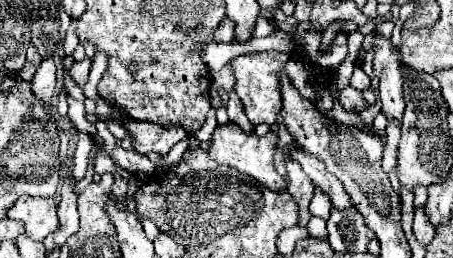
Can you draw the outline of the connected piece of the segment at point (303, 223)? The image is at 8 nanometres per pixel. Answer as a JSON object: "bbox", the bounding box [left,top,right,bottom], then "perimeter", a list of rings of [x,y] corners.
{"bbox":[287,161,315,227],"perimeter":[[[289,161],[287,165],[287,177],[289,177],[289,185],[287,185],[287,191],[289,195],[297,201],[299,205],[299,227],[307,227],[309,219],[313,217],[309,213],[309,201],[313,197],[313,191],[315,191],[315,185],[311,183],[311,179],[303,173],[303,169],[299,167],[297,161]]]}

